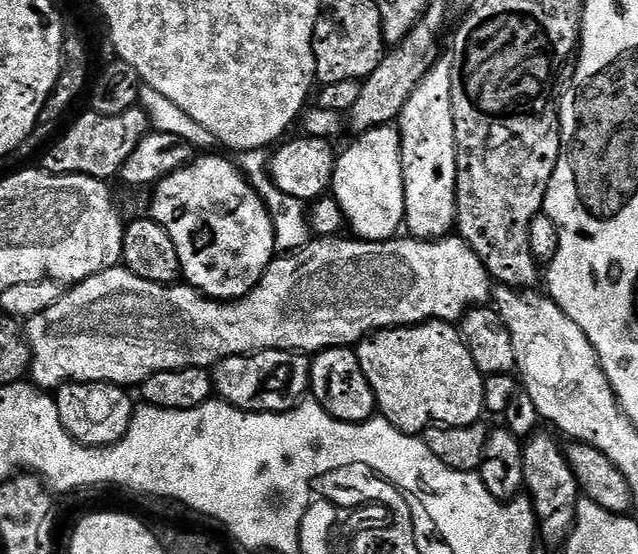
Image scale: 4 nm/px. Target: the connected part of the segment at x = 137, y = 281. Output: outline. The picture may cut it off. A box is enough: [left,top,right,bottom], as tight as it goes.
[24,233,492,389]

